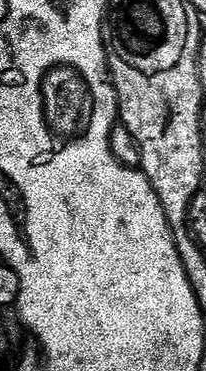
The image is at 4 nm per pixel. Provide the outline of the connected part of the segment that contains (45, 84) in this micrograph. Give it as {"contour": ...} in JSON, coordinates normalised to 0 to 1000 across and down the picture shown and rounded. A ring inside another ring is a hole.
{"contour":[[[364,170],[209,181],[209,202],[189,202],[189,310],[209,310],[209,353],[248,364],[248,407],[325,407],[325,396],[403,385],[442,364],[461,321],[481,321],[481,267],[461,267],[461,235],[442,235],[422,191],[364,181]]]}

